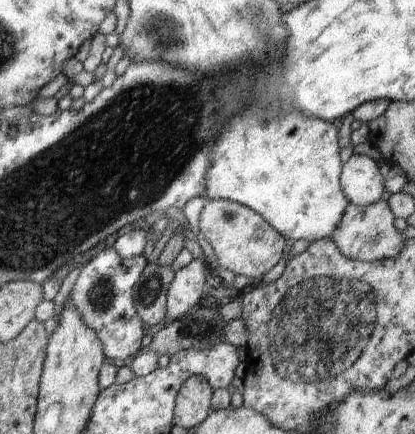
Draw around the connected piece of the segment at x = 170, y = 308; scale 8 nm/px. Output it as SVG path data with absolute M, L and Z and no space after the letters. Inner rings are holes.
M192 260L190 264L175 272L167 291L166 311L168 321L180 319L205 295L205 261Z

